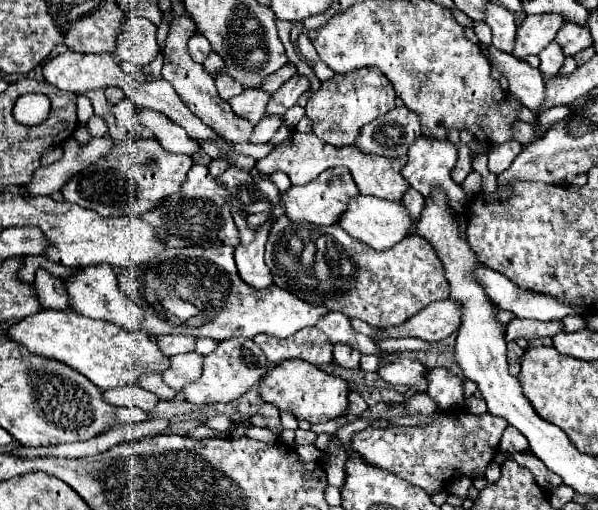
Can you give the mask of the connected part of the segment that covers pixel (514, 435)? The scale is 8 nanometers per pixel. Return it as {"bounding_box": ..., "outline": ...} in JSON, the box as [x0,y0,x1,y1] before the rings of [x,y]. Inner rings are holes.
{"bounding_box":[499,426,529,454],"outline":[[[509,426],[509,428],[503,432],[503,438],[501,438],[499,450],[507,452],[507,454],[515,454],[515,452],[529,452],[529,442],[527,442],[527,438],[525,438],[517,428]]]}

